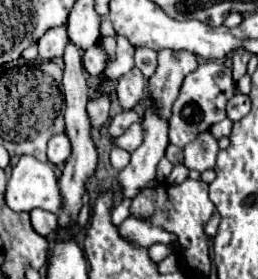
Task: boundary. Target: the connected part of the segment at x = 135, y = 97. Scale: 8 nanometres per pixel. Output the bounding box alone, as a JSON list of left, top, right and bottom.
[117,67,147,109]

